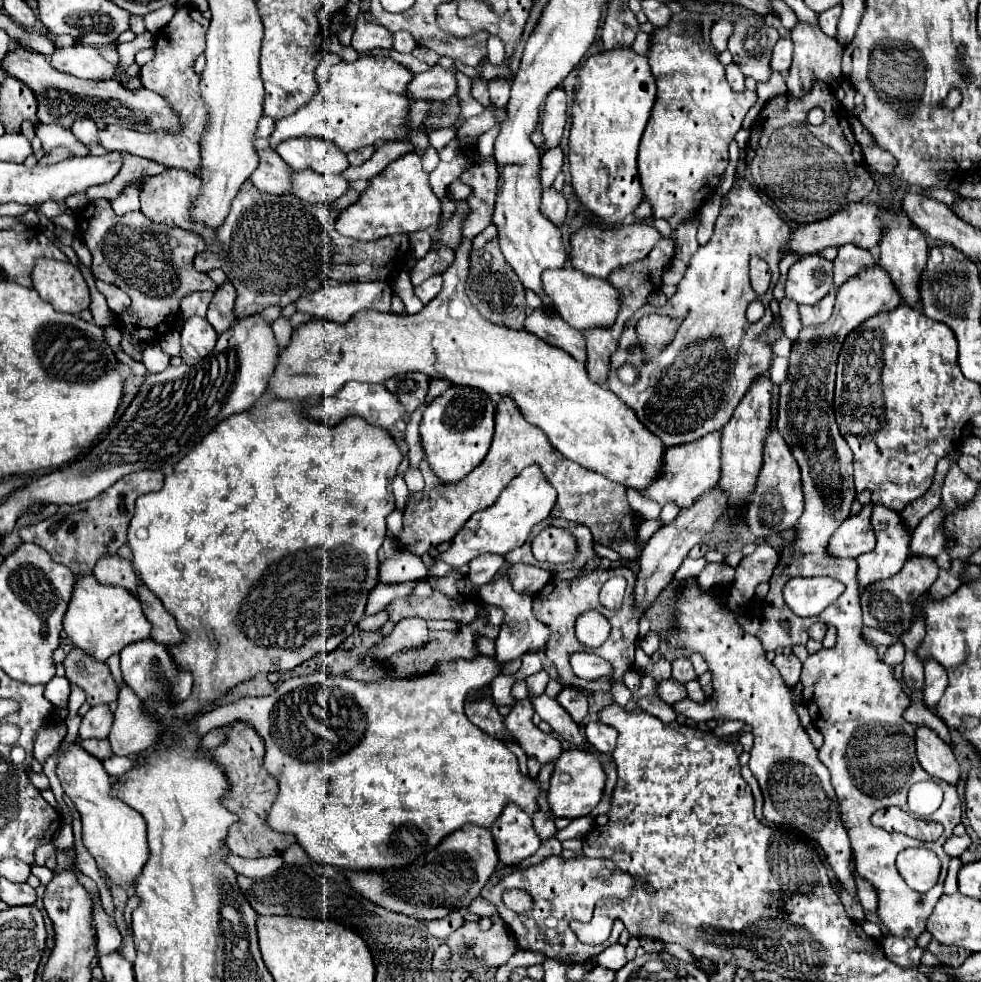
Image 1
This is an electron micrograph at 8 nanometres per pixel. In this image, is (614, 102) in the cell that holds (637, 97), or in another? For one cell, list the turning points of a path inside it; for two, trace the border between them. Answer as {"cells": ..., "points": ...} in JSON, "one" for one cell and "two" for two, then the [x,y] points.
{"cells":"one","points":[[626,105]]}

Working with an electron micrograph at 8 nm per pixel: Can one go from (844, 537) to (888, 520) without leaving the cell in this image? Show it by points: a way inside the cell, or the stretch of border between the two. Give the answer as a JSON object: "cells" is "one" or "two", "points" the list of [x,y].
{"cells":"two","points":[[857,558],[860,555],[865,555],[867,552],[873,551],[875,547],[875,533],[874,528],[871,526],[871,512],[873,512],[873,505]]}

